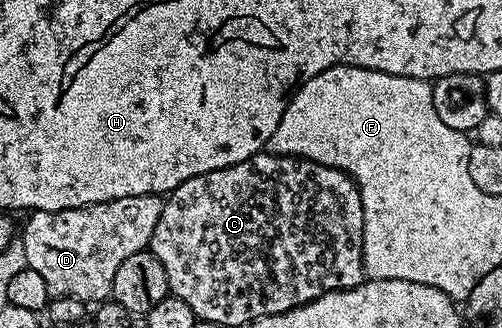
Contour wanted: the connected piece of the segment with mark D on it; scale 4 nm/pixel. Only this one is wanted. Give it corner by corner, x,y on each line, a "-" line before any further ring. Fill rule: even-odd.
156,194
107,200
57,212
32,211
21,230
27,267
45,279
53,298
74,298
86,304
106,301
121,262
150,245
162,209
162,197

